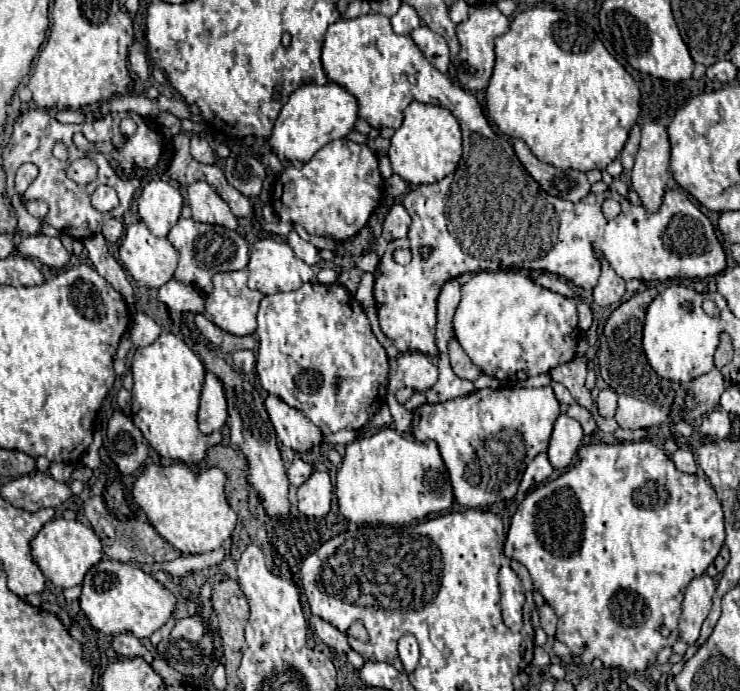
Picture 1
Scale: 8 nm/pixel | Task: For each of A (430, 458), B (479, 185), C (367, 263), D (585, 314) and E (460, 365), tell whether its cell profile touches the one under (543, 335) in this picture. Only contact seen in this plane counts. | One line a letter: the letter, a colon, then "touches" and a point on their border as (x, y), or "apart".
A: apart
B: touches (504, 270)
C: apart
D: touches (577, 314)
E: touches (467, 355)

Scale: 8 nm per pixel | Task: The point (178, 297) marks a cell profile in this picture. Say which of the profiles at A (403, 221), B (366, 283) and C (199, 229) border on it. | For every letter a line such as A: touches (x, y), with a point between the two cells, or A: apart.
A: apart
B: apart
C: touches (189, 284)

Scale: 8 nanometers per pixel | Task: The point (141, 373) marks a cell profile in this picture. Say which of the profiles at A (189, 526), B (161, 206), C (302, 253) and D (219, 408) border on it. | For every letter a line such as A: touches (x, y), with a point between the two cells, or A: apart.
A: touches (187, 463)
B: apart
C: apart
D: touches (198, 408)

